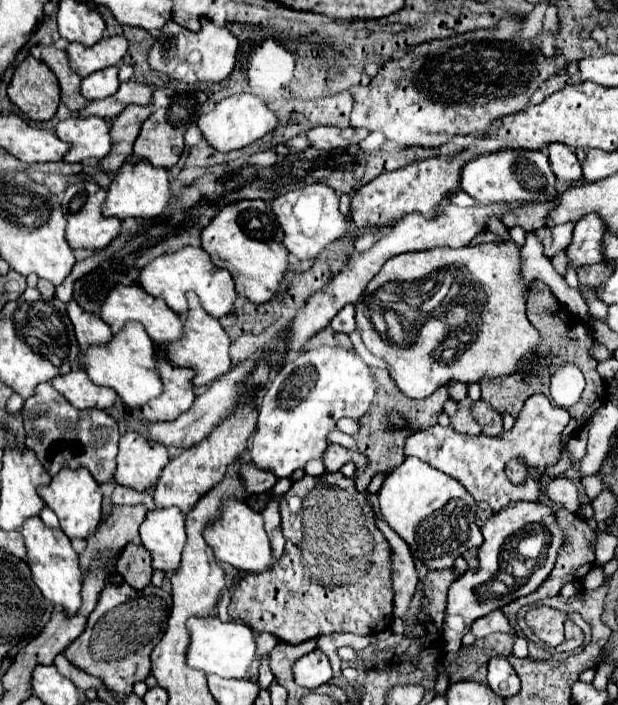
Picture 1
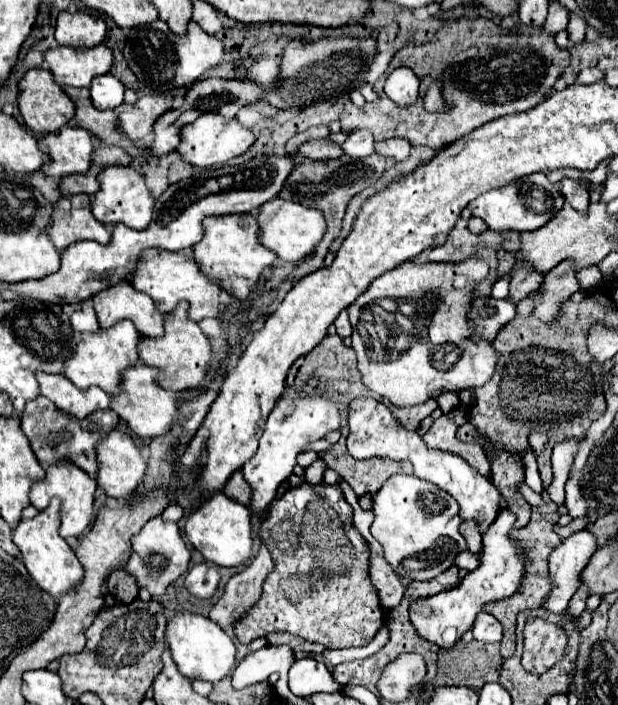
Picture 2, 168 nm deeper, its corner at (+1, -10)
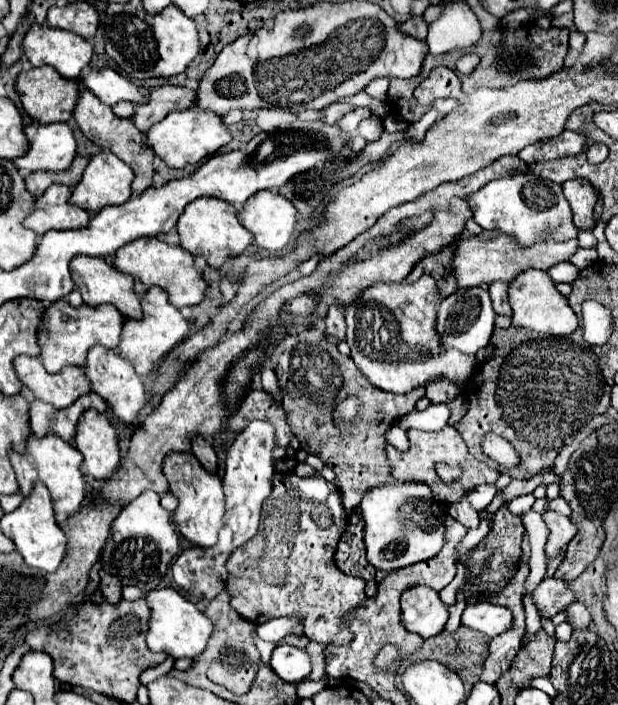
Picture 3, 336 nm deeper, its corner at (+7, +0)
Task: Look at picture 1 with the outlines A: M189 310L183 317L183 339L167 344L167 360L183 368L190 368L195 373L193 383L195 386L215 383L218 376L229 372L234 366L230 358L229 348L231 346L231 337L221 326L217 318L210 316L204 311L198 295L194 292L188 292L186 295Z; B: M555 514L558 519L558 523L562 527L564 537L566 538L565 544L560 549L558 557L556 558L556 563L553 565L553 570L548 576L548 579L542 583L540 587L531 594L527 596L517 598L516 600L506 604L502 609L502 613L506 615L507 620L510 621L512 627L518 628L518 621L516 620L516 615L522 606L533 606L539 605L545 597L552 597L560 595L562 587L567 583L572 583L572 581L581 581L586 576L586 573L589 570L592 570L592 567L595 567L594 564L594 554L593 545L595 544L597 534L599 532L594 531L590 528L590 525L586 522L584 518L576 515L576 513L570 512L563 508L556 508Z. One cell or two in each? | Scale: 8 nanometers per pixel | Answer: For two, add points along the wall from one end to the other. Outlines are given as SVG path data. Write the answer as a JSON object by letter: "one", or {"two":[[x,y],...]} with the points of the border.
{"A":"one","B":"one"}

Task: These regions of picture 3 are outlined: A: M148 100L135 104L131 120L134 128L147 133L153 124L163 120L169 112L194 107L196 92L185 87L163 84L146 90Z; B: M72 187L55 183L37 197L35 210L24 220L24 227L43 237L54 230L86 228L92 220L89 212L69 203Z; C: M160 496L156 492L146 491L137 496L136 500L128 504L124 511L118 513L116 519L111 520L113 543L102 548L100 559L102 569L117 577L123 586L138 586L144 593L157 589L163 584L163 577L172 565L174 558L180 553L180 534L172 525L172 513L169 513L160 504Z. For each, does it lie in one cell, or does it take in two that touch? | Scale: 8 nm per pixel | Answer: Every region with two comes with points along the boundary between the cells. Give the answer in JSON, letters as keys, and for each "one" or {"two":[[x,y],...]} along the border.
{"A":"one","B":"one","C":"one"}

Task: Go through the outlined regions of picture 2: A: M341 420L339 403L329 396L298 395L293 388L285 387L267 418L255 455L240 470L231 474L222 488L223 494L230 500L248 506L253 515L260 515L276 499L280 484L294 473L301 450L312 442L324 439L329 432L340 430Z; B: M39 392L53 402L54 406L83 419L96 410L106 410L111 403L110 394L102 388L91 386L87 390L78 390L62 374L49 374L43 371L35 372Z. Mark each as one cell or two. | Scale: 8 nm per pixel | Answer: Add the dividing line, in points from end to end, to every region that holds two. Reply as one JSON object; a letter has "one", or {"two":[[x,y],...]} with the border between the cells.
{"A":{"two":[[240,470],[243,479],[250,488],[249,506]]},"B":"one"}

